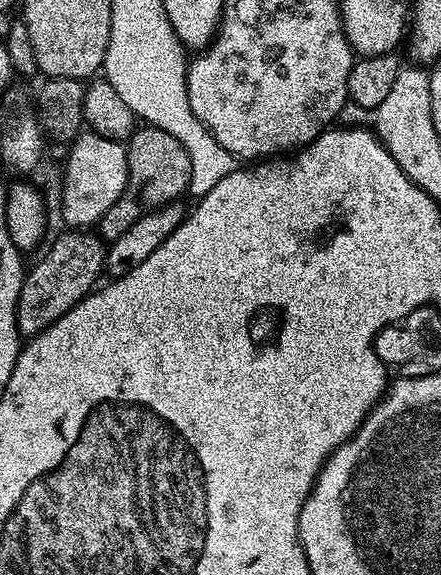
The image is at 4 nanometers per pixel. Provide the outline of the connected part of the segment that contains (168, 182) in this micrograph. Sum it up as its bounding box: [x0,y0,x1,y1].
[98,127,190,242]

